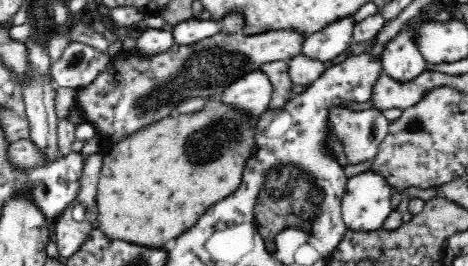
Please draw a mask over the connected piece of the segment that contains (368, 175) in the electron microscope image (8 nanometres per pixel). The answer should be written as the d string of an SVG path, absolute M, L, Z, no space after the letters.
M369 169L348 179L342 199L342 218L353 231L381 229L391 211L393 190L385 177Z

